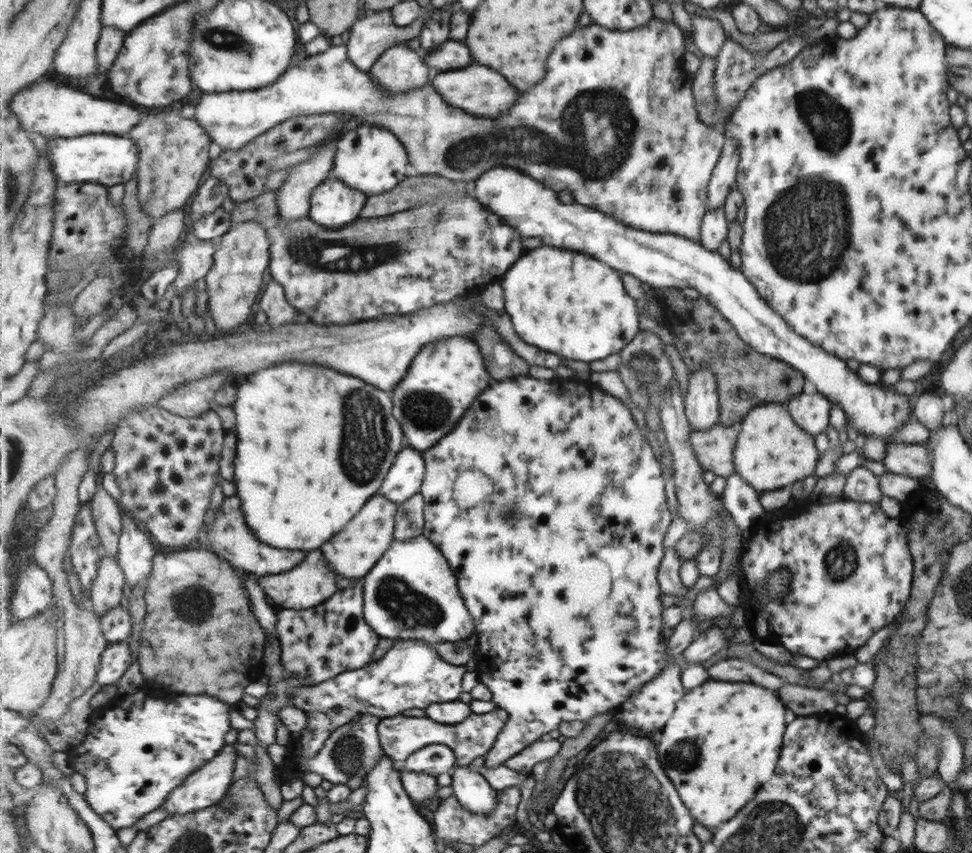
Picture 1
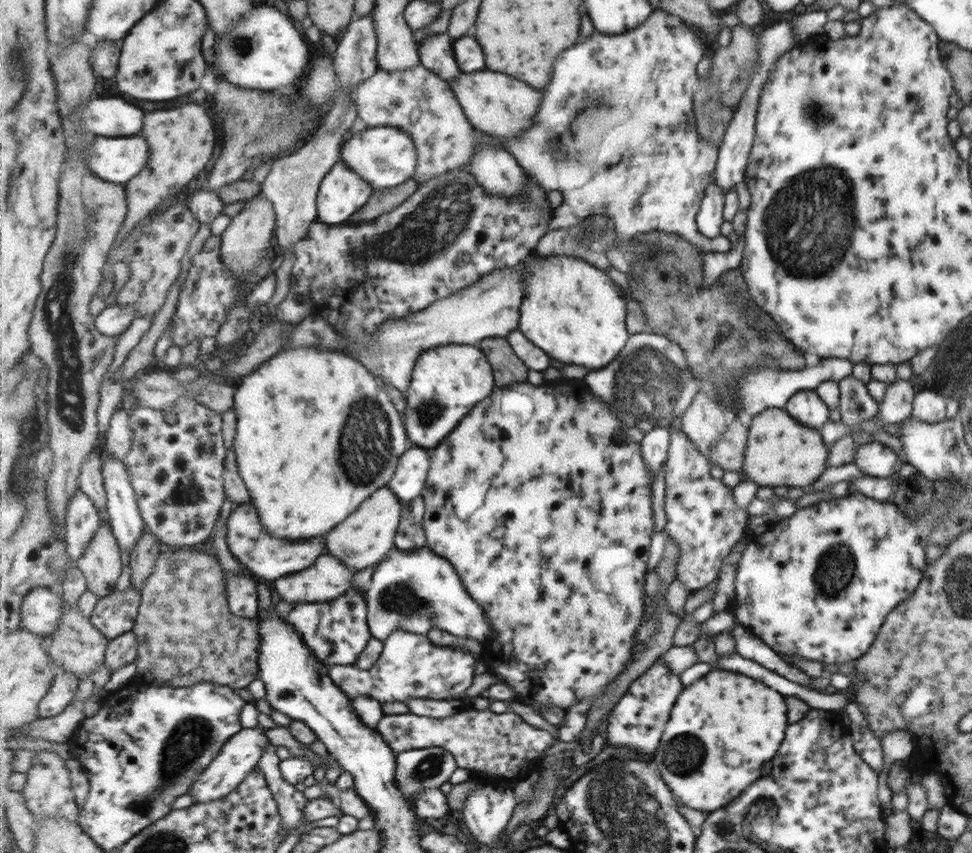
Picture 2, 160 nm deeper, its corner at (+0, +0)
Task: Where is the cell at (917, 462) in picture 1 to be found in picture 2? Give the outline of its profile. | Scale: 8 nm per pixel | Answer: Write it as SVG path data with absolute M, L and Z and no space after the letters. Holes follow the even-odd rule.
M871 441L855 444L855 460L852 464L867 477L881 478L895 474L905 462L901 462L885 444Z

